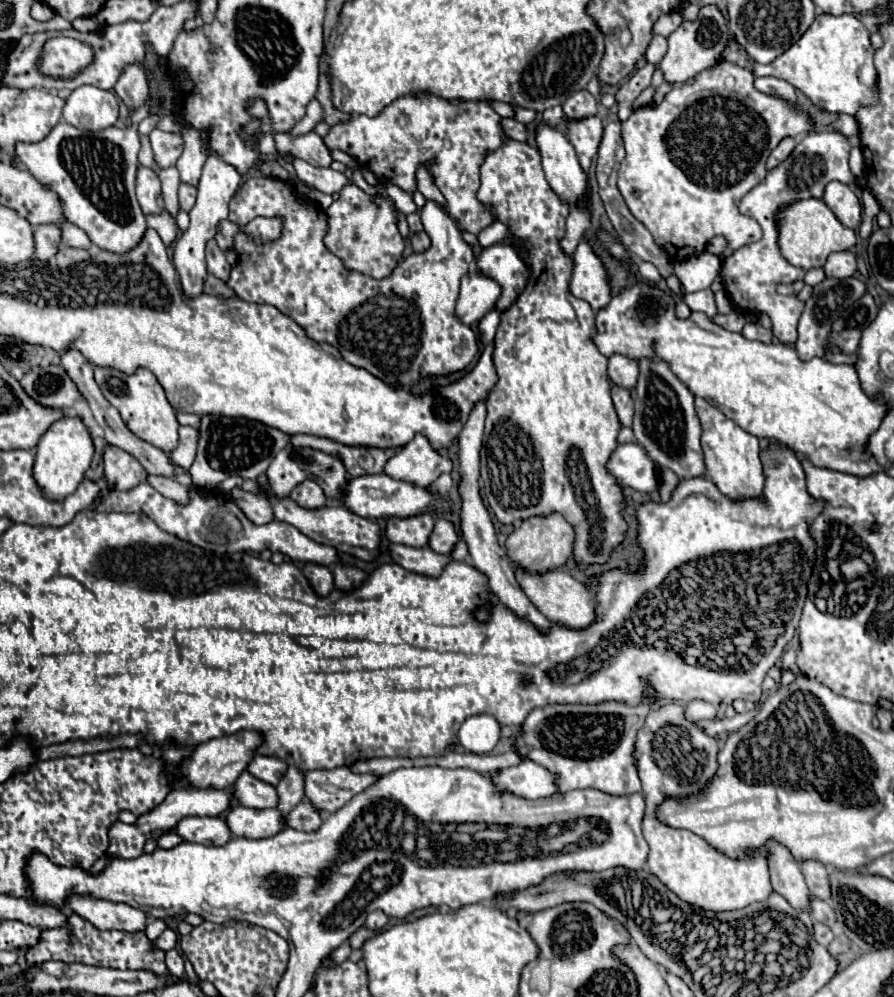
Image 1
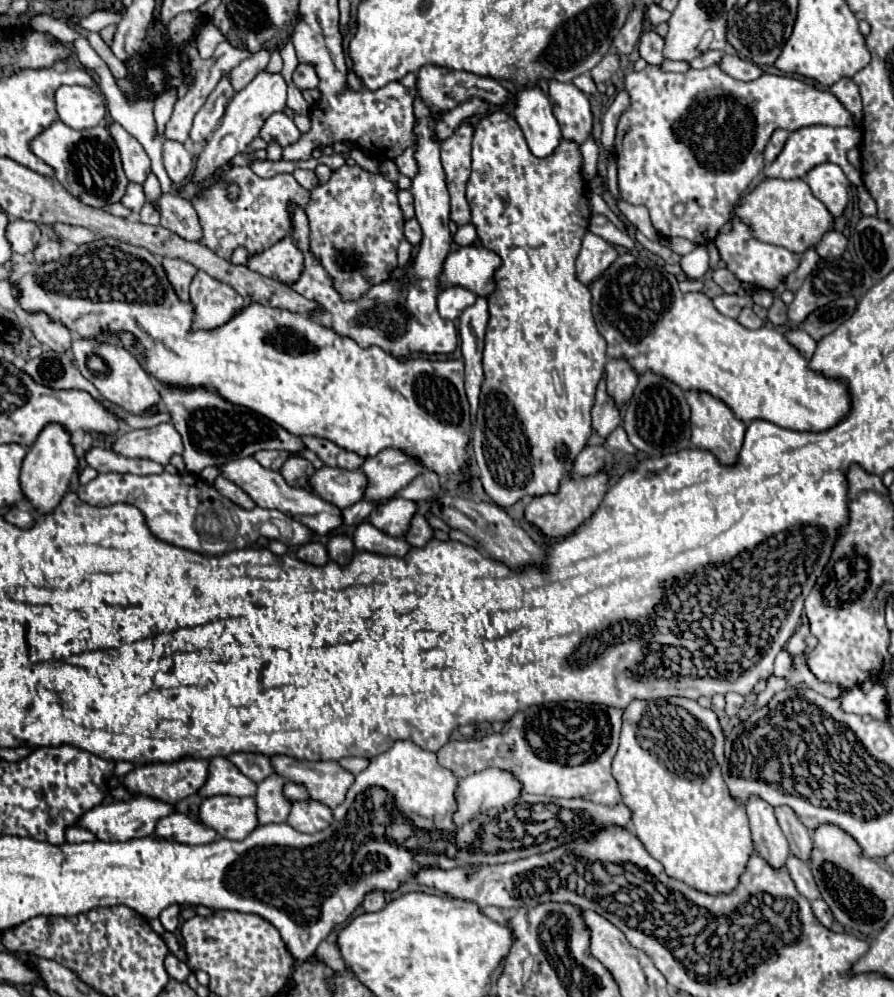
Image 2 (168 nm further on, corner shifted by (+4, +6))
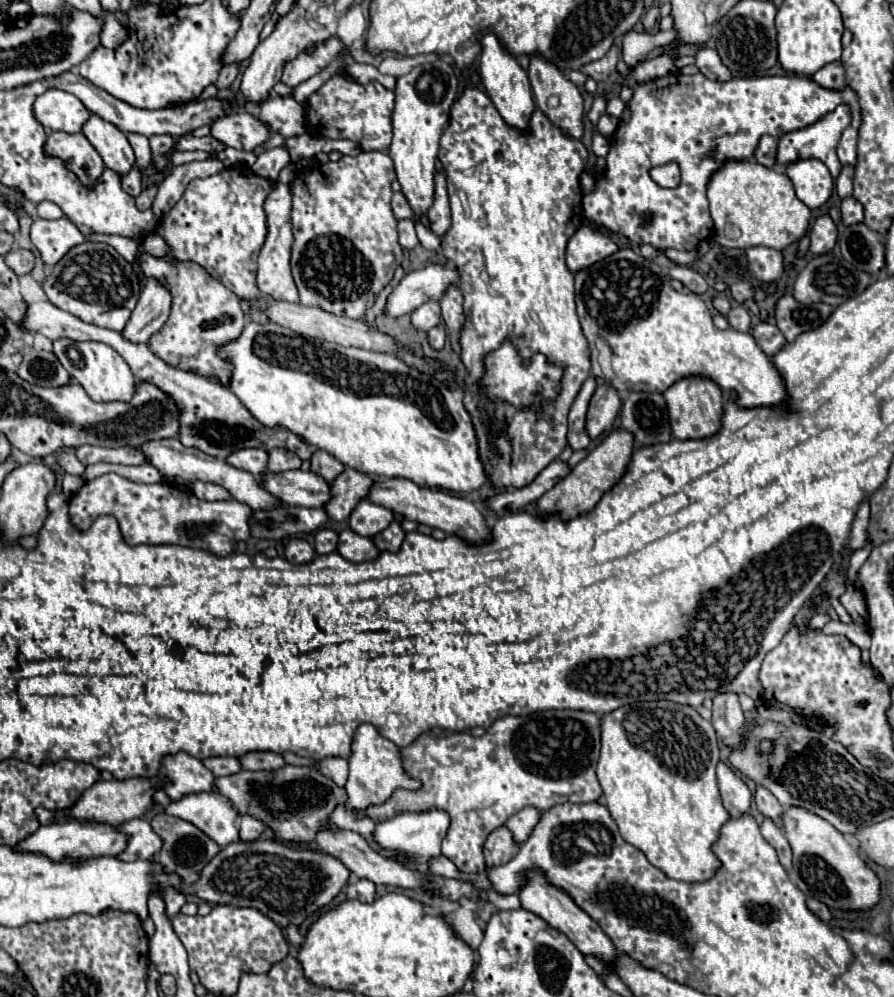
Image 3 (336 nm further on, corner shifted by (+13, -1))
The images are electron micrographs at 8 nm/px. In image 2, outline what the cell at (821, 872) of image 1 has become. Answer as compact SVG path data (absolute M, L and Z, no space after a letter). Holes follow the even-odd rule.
M788 806L776 808L776 818L778 818L778 824L780 824L780 828L782 828L782 832L790 844L790 852L808 864L808 858L812 854L810 832L802 826L802 822L796 818L796 814Z

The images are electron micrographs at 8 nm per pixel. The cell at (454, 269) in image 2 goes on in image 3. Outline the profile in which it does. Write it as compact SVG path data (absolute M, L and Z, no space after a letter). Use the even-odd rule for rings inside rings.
M429 265L425 269L405 273L389 293L383 313L389 317L401 317L425 301L439 301L451 283L459 285L459 273L445 265Z

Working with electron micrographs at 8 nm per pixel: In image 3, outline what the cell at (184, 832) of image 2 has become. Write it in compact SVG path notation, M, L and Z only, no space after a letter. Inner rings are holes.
M143 819L125 821L119 825L119 829L123 829L127 837L131 837L131 841L127 841L127 849L123 849L123 853L117 855L117 859L121 861L137 861L137 859L147 861L161 849L161 839L153 833L151 825Z

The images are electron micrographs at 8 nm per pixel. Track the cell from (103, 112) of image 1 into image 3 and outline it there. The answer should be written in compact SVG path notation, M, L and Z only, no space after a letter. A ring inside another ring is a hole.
M47 89L35 99L33 115L49 131L79 133L89 117L89 109L67 91Z

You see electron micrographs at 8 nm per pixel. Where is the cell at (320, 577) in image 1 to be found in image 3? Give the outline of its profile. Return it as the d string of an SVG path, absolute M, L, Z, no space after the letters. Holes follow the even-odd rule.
M291 539L285 547L285 557L291 563L307 563L315 557L315 549L305 539Z

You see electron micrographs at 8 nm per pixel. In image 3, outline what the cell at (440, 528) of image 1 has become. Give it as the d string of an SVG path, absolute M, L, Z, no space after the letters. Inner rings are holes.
M393 521L383 533L373 535L373 543L375 543L375 547L377 547L379 551L393 551L393 553L399 551L403 539L405 539L405 533L403 533L403 529L399 527L399 523L395 523L395 521Z

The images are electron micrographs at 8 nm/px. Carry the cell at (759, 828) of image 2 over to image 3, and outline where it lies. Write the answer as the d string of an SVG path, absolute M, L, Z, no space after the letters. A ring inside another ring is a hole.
M723 761L717 763L717 783L719 783L723 807L731 813L731 817L739 817L741 813L751 809L753 793L749 791L745 781L741 781L733 773L733 769Z

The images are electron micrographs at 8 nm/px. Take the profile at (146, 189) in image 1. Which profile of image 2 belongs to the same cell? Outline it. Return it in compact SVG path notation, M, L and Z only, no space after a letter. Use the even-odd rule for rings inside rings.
M112 122L112 126L108 130L110 130L110 134L114 136L114 140L118 144L126 178L130 182L144 184L152 170L150 170L150 158L144 152L142 144L132 134L128 134L120 124L116 124L116 122Z

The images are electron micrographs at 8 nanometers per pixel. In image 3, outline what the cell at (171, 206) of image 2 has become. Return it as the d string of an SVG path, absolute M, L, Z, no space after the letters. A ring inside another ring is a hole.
M131 167L131 171L129 173L125 173L125 175L121 175L121 187L129 193L129 195L133 195L133 197L137 197L139 193L141 193L141 171L137 169L137 167Z

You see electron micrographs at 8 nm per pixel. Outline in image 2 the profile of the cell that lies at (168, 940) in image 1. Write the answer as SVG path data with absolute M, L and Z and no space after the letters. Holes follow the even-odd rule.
M168 906L162 914L160 914L160 922L164 926L166 932L176 932L178 930L178 914L180 914L180 906Z

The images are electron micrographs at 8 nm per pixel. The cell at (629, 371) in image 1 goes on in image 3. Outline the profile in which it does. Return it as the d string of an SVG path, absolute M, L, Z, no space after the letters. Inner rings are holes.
M599 385L589 401L587 409L587 435L589 439L599 437L603 431L613 427L613 421L621 409L621 397L611 385Z

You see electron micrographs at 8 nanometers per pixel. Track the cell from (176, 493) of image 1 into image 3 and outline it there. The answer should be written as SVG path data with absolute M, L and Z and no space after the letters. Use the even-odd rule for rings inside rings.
M73 449L59 451L59 453L57 453L57 463L59 463L59 467L61 467L63 471L67 471L67 473L71 473L71 475L83 475L83 471L85 471L85 465L77 461Z

